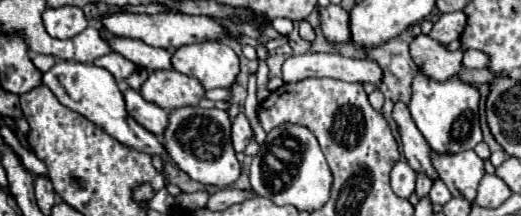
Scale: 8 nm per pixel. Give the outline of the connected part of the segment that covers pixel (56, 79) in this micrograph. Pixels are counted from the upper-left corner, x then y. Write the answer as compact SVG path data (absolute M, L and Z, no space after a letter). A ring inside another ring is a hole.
M61 60L47 74L43 74L43 84L49 86L49 90L57 96L57 100L63 106L67 106L67 108L79 112L81 116L85 116L87 120L95 122L99 128L103 128L107 134L117 138L121 144L131 146L139 152L147 152L151 156L165 158L163 144L155 136L151 136L151 132L147 132L145 128L139 128L139 124L135 124L135 120L131 120L131 116L127 116L127 110L123 108L123 94L117 86L115 78L105 68L99 68L95 64Z

